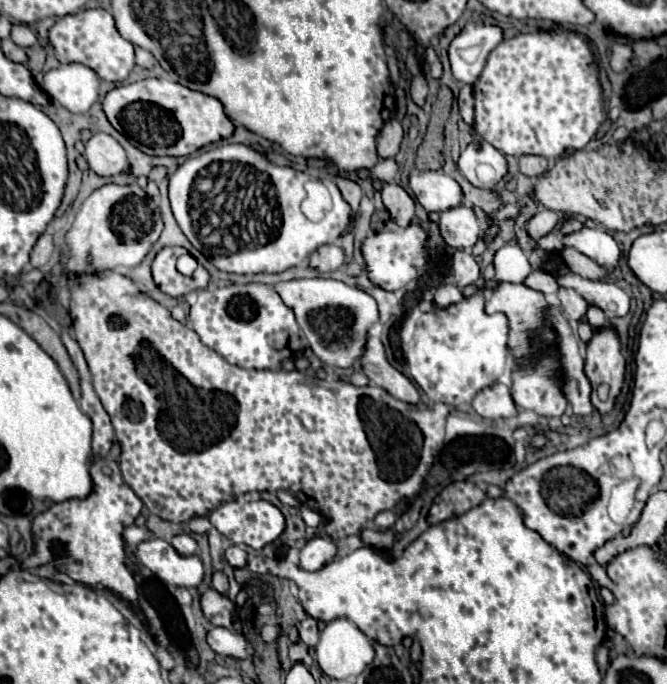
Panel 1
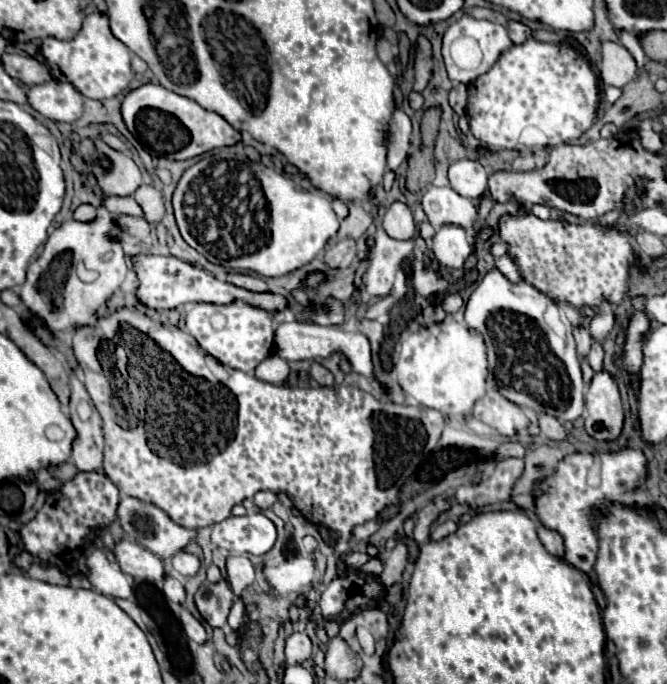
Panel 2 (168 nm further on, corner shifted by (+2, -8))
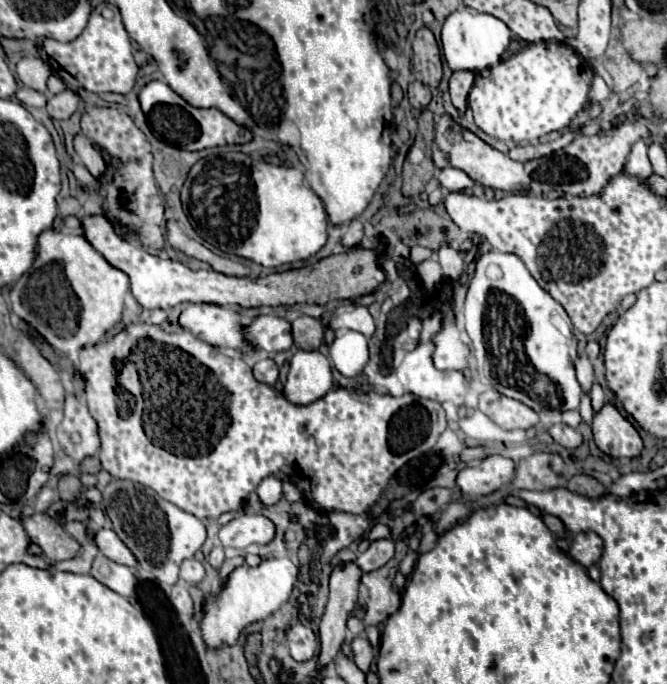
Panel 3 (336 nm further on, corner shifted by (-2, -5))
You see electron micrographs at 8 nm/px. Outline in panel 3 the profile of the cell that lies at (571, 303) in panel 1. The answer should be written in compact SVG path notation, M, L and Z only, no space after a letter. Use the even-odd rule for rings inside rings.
M580 355L576 361L576 379L582 387L582 393L590 393L590 387L594 383L594 371L592 371L592 363L586 355Z

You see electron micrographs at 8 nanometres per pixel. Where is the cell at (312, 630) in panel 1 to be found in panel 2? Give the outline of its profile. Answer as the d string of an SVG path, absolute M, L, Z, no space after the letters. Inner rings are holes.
M296 632L286 640L286 662L288 664L304 664L312 654L312 642L308 634Z

